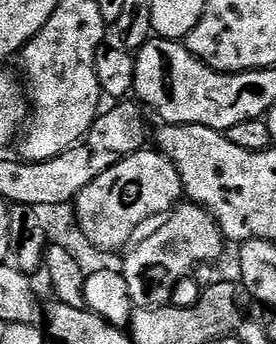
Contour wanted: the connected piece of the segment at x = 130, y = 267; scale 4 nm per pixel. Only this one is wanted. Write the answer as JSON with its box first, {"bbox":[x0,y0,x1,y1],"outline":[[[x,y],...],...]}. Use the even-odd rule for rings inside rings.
{"bbox":[121,203,225,309],"outline":[[[180,203],[171,210],[163,223],[160,229],[153,230],[140,245],[132,244],[126,250],[127,258],[121,265],[129,295],[139,309],[162,309],[170,306],[171,296],[179,281],[185,280],[198,265],[217,260],[223,253],[223,245],[225,246],[219,224],[200,205]]]}

